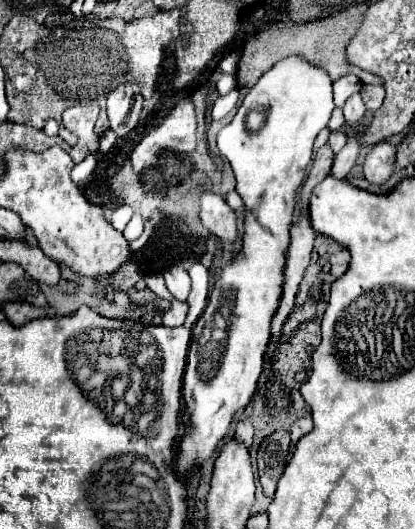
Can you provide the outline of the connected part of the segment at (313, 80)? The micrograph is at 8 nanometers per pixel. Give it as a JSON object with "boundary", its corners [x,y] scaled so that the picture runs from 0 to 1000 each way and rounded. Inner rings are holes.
{"boundary":[[[696,104],[667,115],[595,176],[586,187],[571,217],[561,229],[537,240],[523,255],[523,278],[537,297],[557,308],[571,338],[571,365],[590,380],[590,448],[581,482],[571,482],[533,516],[533,527],[513,539],[504,558],[504,573],[480,595],[465,637],[451,667],[451,690],[441,709],[441,822],[427,834],[427,860],[422,860],[422,887],[436,902],[455,902],[470,887],[480,887],[499,868],[508,868],[542,830],[561,784],[595,769],[614,735],[619,713],[629,705],[639,652],[648,648],[648,607],[658,599],[658,584],[667,584],[667,569],[677,558],[682,539],[682,505],[687,505],[687,478],[696,467],[696,425],[706,418],[711,399],[711,369],[716,353],[730,346],[735,319],[749,304],[749,282],[764,251],[788,240],[793,221],[807,206],[802,195],[802,153],[793,138],[725,104]],[[605,206],[639,214],[639,233],[619,248],[600,248],[590,240],[595,217]]]}

